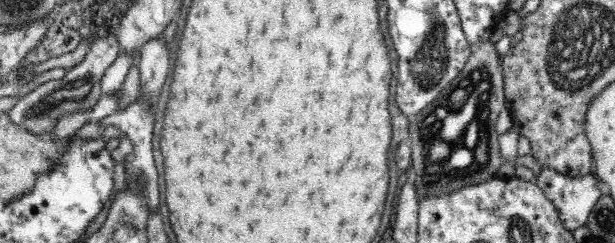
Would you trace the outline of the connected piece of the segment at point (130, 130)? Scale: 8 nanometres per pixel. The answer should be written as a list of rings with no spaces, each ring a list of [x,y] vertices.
[[[136,102],[121,112],[114,112],[112,115],[89,122],[103,129],[116,126],[125,133],[128,140],[131,140],[135,151],[133,165],[139,167],[146,177],[146,204],[149,209],[156,209],[159,202],[158,173],[152,156],[154,119],[155,115],[150,114],[144,108],[144,104]]]

